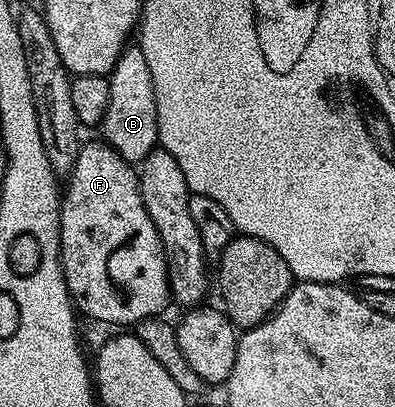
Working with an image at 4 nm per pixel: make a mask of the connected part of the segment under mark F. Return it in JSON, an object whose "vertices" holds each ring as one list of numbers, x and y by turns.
{"vertices":[[95,138,91,144,83,143,76,158,75,166,68,175,70,185,65,185,62,202,62,231,60,233,60,259,62,262,62,273,66,279,66,288,70,292,71,301,76,305,77,311,83,317,91,316,102,324,127,324,133,326,141,320,149,320,157,317,166,308,166,303,171,303,170,279,168,278,168,266,164,246,160,242,160,234,156,234,156,226,152,226,152,218,148,218,148,210,144,210,144,202,138,185,138,173,131,161,125,160,111,144]]}

